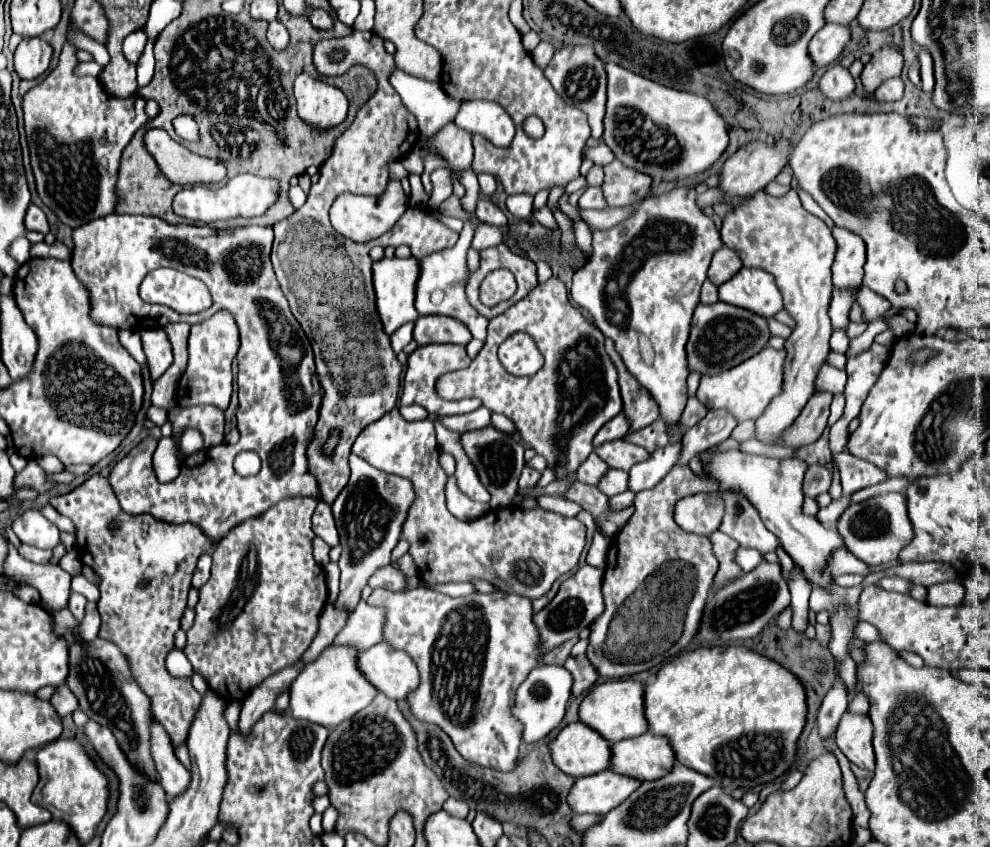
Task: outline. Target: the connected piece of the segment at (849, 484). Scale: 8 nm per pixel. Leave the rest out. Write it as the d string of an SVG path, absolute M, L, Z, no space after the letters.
M838 453L836 463L840 469L840 481L842 481L844 495L852 495L864 487L872 487L888 479L888 475L880 467L860 457L854 457L852 453Z

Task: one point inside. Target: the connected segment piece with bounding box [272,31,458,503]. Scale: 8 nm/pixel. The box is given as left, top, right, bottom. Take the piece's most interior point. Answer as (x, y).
(327, 280)

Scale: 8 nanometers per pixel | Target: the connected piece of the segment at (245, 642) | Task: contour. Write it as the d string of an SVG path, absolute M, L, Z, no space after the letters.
M310 497L280 501L280 505L274 505L260 517L236 525L236 529L232 529L212 553L212 575L206 585L200 587L196 619L186 633L184 653L194 671L202 675L208 687L226 703L242 703L246 695L264 681L264 677L270 677L276 669L284 669L284 665L298 661L318 631L318 619L324 611L328 589L326 573L320 565L316 571L312 555L314 531L310 527L310 517L316 503L318 501Z

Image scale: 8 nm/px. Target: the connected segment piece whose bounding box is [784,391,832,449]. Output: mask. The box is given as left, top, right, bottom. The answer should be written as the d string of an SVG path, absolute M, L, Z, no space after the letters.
M816 391L806 403L800 417L794 421L792 429L784 433L784 445L800 449L804 445L814 443L822 435L824 427L828 425L830 403L832 403L832 393Z

